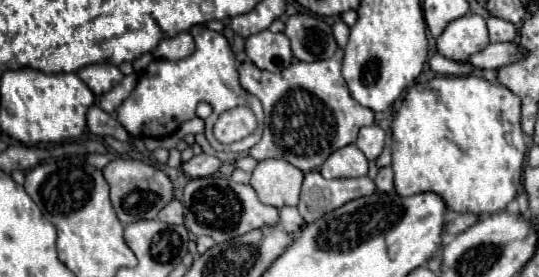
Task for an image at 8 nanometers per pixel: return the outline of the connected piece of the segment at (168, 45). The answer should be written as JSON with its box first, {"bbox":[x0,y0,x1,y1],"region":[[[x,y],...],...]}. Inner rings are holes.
{"bbox":[153,32,195,60],"region":[[[182,32],[171,38],[163,38],[153,52],[155,59],[179,60],[189,56],[195,43],[189,32]]]}

